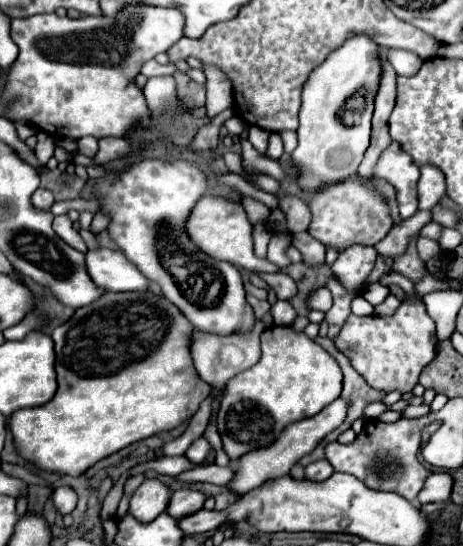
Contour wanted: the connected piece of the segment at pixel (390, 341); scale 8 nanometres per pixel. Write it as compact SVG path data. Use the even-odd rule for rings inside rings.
M391 270L390 274L384 275L379 282L386 286L390 281L401 286L406 293L405 303L401 303L397 313L391 317L351 315L345 321L335 345L351 359L357 373L361 373L361 377L373 389L379 389L385 393L391 393L391 391L409 393L417 385L423 367L435 358L436 325L435 321L427 315L423 301L415 295L414 284L408 278ZM392 278L403 279L392 281Z

